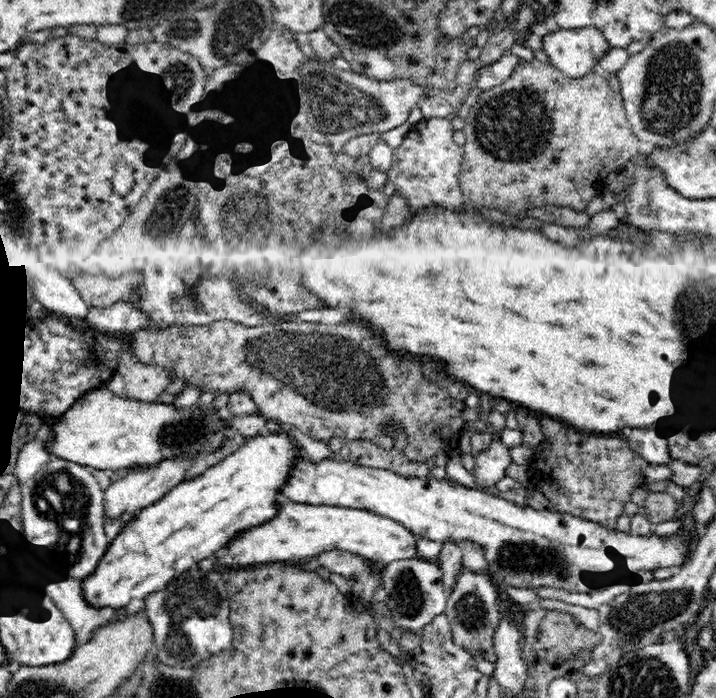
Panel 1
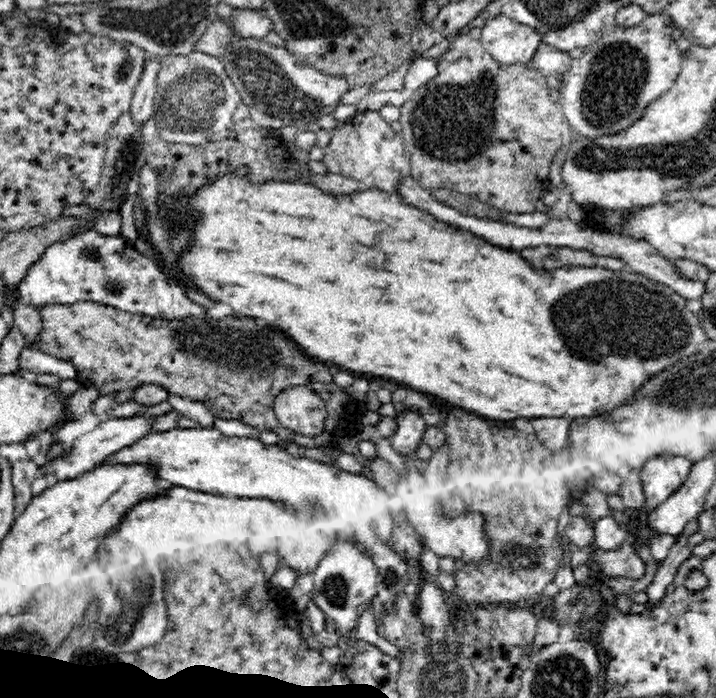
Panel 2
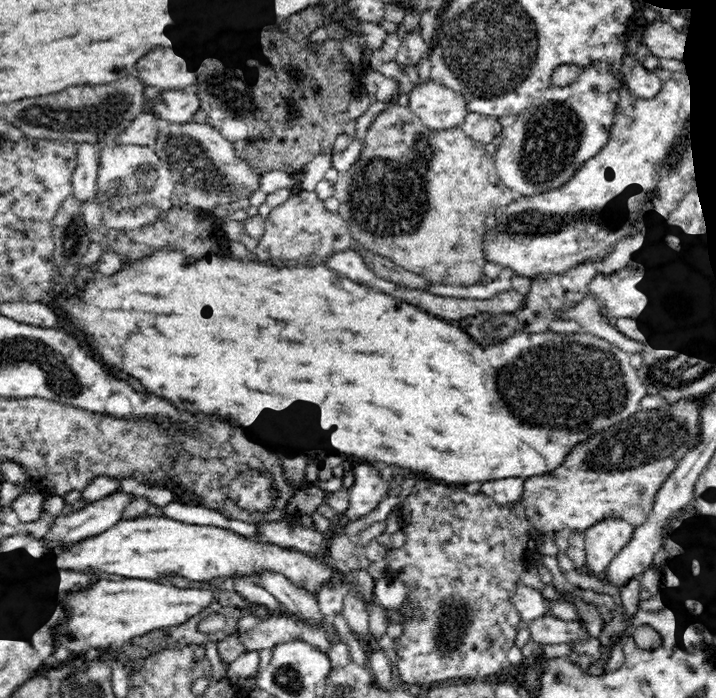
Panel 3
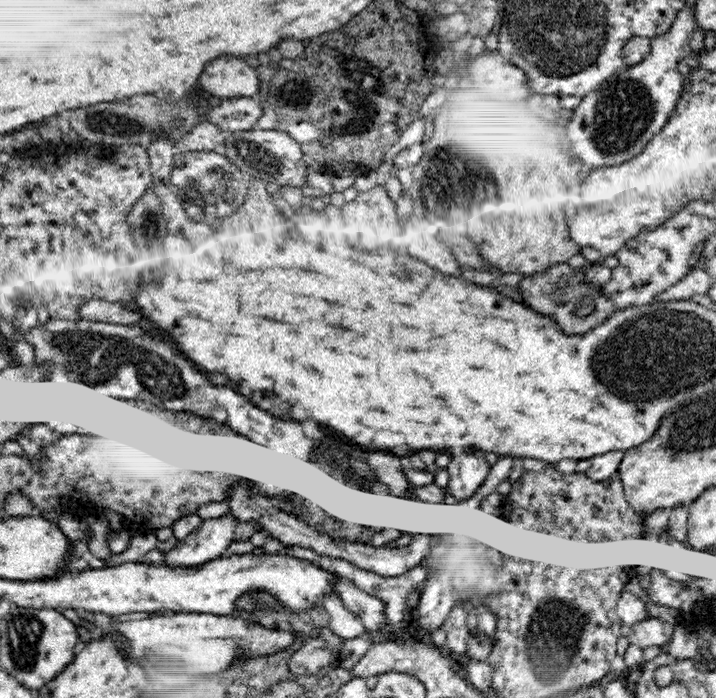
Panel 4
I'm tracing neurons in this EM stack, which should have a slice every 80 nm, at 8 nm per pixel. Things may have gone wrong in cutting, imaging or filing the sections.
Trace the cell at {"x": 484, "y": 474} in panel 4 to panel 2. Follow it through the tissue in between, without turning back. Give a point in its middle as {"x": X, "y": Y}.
{"x": 410, "y": 427}

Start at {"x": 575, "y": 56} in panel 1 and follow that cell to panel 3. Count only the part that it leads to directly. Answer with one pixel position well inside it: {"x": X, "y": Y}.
{"x": 440, "y": 109}

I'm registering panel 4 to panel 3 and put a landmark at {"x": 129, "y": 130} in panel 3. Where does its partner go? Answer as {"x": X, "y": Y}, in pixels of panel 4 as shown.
{"x": 202, "y": 138}

